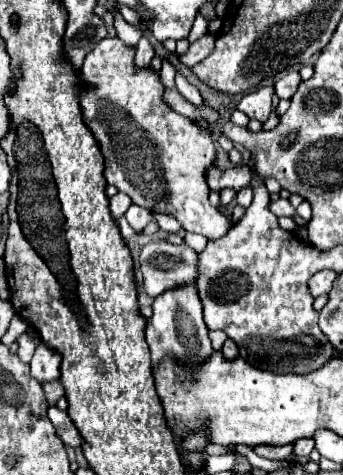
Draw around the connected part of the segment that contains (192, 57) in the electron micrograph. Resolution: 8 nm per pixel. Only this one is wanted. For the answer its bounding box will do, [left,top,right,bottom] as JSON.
[178,34,216,66]

